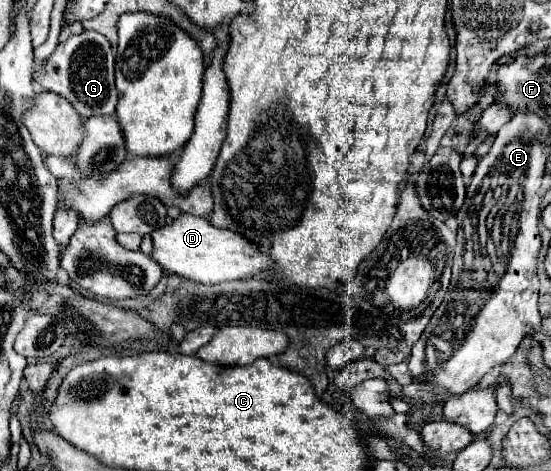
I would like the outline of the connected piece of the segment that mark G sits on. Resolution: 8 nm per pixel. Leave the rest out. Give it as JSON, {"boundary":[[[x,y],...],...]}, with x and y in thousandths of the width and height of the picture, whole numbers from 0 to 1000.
{"boundary":[[[151,66],[143,74],[125,79],[125,87],[103,96],[96,117],[74,142],[64,146],[60,172],[82,193],[100,193],[114,202],[151,253],[209,240],[209,117],[198,87],[183,70]]]}

